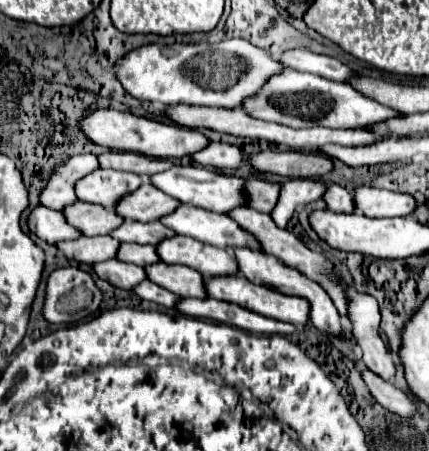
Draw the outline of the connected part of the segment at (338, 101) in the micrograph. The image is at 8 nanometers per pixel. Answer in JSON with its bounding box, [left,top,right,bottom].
[242,69,396,129]

